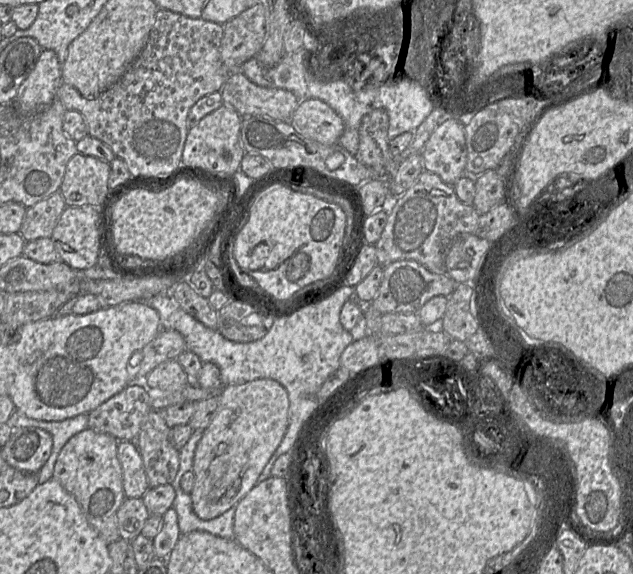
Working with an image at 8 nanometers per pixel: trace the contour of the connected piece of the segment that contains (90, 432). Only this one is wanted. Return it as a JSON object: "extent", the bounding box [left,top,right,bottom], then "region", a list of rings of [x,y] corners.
{"extent":[53,427,126,544],"region":[[[88,427],[72,436],[63,446],[53,472],[53,478],[75,498],[89,525],[107,544],[120,539],[116,512],[126,498],[123,470],[117,457],[118,442],[115,437]]]}

